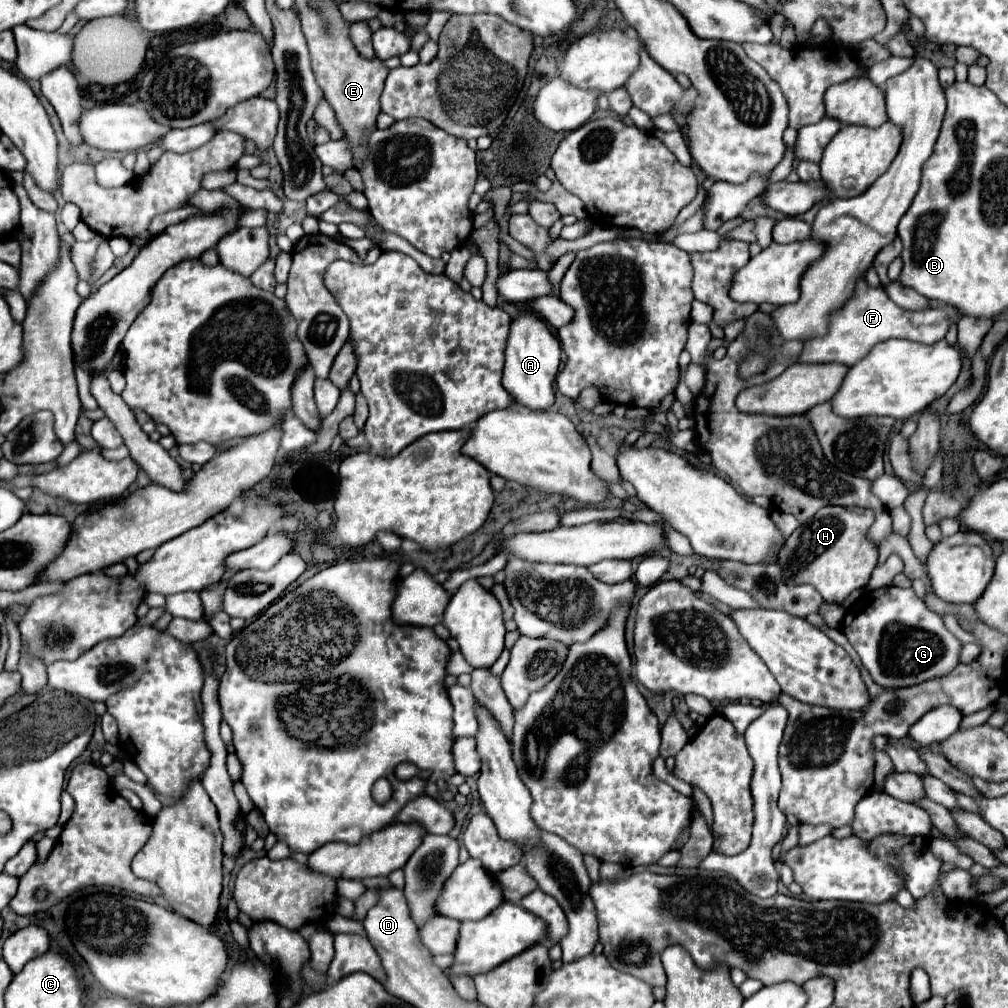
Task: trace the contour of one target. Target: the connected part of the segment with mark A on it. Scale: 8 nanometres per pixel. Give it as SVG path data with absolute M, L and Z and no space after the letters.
M524 310L520 312L508 332L506 342L506 362L502 374L502 386L514 396L516 402L532 408L532 410L546 410L554 404L554 378L560 366L560 342L550 332L544 320L540 320L534 312Z

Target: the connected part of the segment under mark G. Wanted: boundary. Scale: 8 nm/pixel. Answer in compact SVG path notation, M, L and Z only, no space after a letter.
M890 585L877 590L866 590L844 614L842 632L858 652L864 668L870 672L872 680L884 688L902 688L928 680L930 676L942 676L952 672L958 664L960 640L944 626L942 616L928 610L926 604L916 596L912 588L898 588Z

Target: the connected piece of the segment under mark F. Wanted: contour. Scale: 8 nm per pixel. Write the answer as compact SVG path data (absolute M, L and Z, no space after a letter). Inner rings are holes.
M862 276L856 282L854 294L850 300L830 314L828 332L824 336L818 336L814 340L808 340L804 344L804 350L798 356L798 364L844 364L852 366L860 360L860 356L866 356L866 352L884 340L900 338L900 340L912 340L920 344L934 344L944 338L948 330L950 316L958 316L954 308L928 308L922 312L908 312L904 308L898 308L886 290L882 286L874 288L866 282Z

